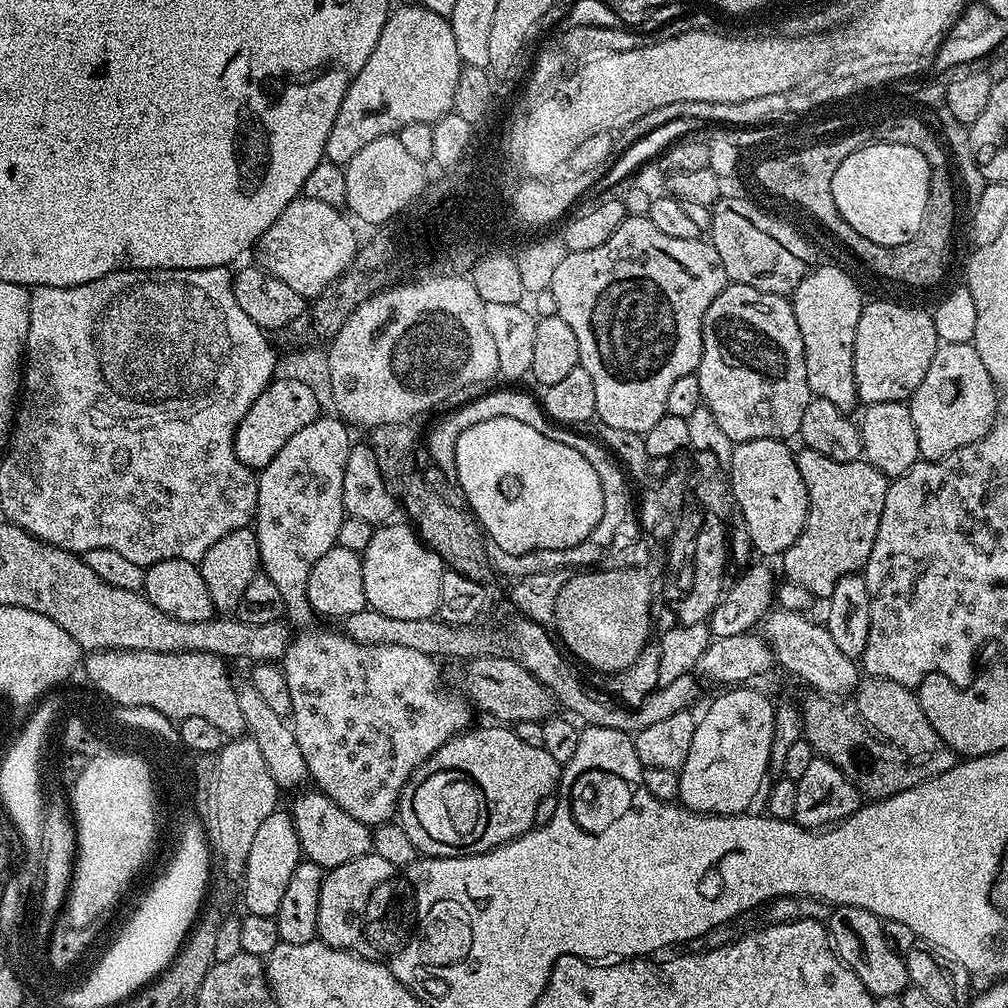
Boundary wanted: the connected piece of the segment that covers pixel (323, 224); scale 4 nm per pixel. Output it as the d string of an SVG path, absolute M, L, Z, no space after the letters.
M299 196L286 206L278 222L254 245L255 263L298 294L315 298L347 270L360 247L349 221L340 208Z

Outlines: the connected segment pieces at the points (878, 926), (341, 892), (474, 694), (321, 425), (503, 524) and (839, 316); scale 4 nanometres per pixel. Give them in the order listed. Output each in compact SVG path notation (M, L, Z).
M841 904L833 907L832 913L826 921L828 935L836 955L866 986L866 990L873 996L898 996L909 987L910 981L906 962L890 946L884 937L884 925L880 917L870 910L862 910L858 906Z
M367 852L362 858L354 858L354 862L342 862L342 866L325 871L322 882L322 894L318 894L318 926L316 935L321 944L331 948L350 950L360 940L360 923L363 922L364 896L368 896L368 888L376 884L376 880L391 880L398 869L378 853Z
M493 654L469 659L465 664L468 665L464 668L465 693L463 692L463 695L471 701L477 713L485 712L486 715L496 719L493 721L507 722L512 726L527 720L543 722L553 715L552 693L544 688L542 682L538 682L538 678L534 678L534 674L527 672L518 661Z
M321 414L310 426L302 426L274 458L258 472L258 506L254 531L258 538L260 566L263 575L278 586L287 619L293 625L308 624L314 613L308 601L308 579L314 562L326 554L326 550L337 547L338 530L346 515L342 502L342 474L346 474L346 458L350 454L354 440L348 437L349 425L335 414Z
M490 418L490 422L478 422L478 426L470 426L470 430L466 430L466 431L465 431L465 432L464 432L464 433L463 433L463 434L462 434L462 435L461 435L461 436L460 436L460 437L459 437L459 438L458 438L458 442L457 442L457 443L456 443L456 474L455 474L455 477L454 477L454 480L455 480L455 483L456 483L456 482L458 482L458 483L460 483L460 488L461 488L461 490L462 490L462 491L464 491L464 496L465 496L465 497L464 497L464 496L463 496L463 499L464 499L464 500L465 500L465 501L466 501L466 504L467 504L467 500L466 500L466 499L468 499L468 504L469 504L469 506L470 506L470 507L472 507L472 512L473 512L473 514L474 514L474 515L476 515L476 516L477 516L477 518L478 518L478 519L480 519L480 524L481 524L481 526L482 526L482 527L484 527L484 528L485 528L485 530L486 530L486 531L488 531L488 536L489 536L489 538L490 538L490 539L492 539L492 540L493 540L493 542L494 542L494 544L493 544L493 545L495 545L495 547L496 547L496 548L497 548L497 549L500 549L500 550L501 550L501 551L503 551L503 552L508 552L508 553L509 553L509 554L511 554L511 555L518 555L518 554L526 554L526 552L527 552L527 551L536 551L536 550L544 550L544 551L548 551L548 550L562 550L562 549L563 549L563 548L564 548L564 547L572 547L572 546L578 546L578 544L579 544L579 543L582 543L582 542L584 542L584 541L587 541L587 540L588 540L588 539L589 539L589 537L591 537L591 535L592 535L592 531L593 531L593 530L594 530L594 526L598 526L598 518L602 518L602 482L598 482L598 474L594 474L594 466L590 466L590 462L586 462L586 458L582 458L582 454L578 454L578 450L574 450L574 449L573 449L573 448L571 448L571 447L570 447L570 446L562 446L562 442L554 442L554 441L552 441L552 439L551 439L551 438L546 438L546 434L538 434L538 430L534 430L534 426L526 426L526 422L518 422L518 418Z
M828 262L813 267L806 278L793 290L790 303L794 310L794 318L798 322L798 330L802 334L802 346L806 358L806 382L810 382L810 390L815 398L826 398L826 402L834 402L834 406L852 410L858 404L856 379L854 378L854 338L858 334L856 312L860 311L860 300L856 300L856 288L848 284L848 276L840 276L839 270L833 270Z

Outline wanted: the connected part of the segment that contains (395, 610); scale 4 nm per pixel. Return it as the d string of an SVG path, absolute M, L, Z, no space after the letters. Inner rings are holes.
M396 523L377 527L370 538L370 546L366 546L362 553L362 586L366 590L367 607L389 618L433 619L438 613L438 589L442 587L442 574L446 571L444 559L432 551L407 523Z

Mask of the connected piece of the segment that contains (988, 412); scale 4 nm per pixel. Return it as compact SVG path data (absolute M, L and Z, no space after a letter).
M941 343L930 362L930 370L926 370L926 378L922 378L910 397L910 407L921 457L925 460L941 460L946 454L962 446L970 446L970 442L978 442L978 438L988 433L996 417L998 389L992 383L990 374L986 374L986 366L982 366L982 358L978 358L976 348L971 344Z

